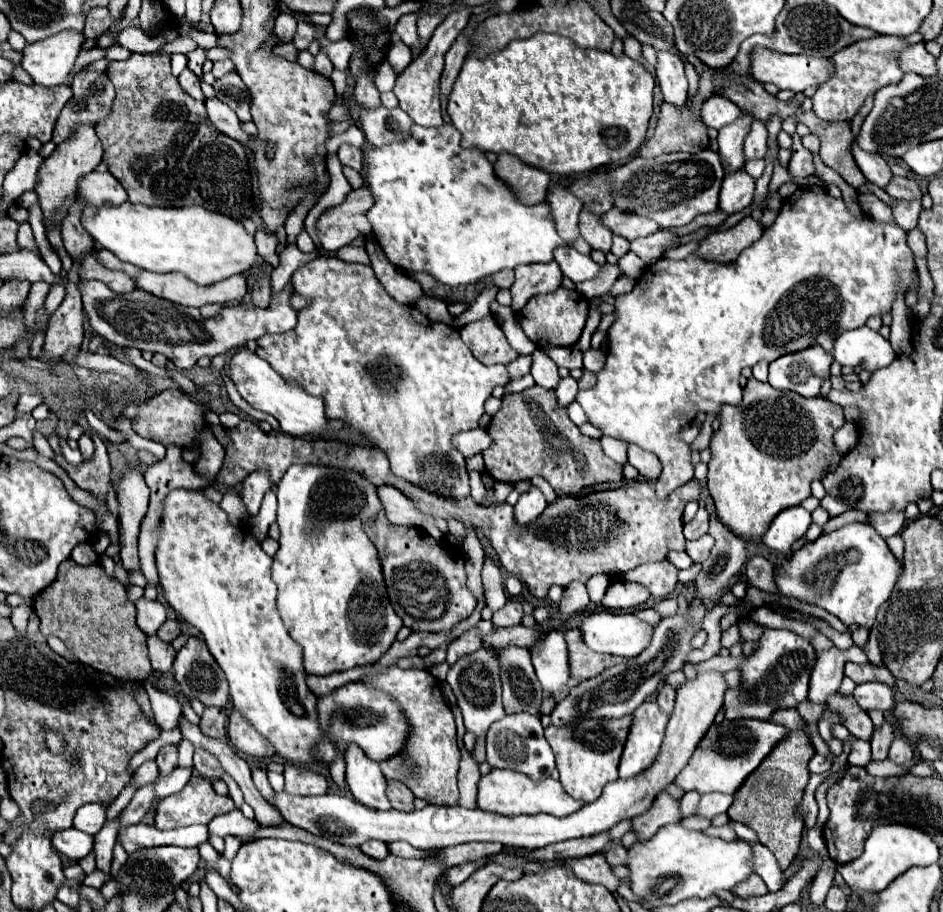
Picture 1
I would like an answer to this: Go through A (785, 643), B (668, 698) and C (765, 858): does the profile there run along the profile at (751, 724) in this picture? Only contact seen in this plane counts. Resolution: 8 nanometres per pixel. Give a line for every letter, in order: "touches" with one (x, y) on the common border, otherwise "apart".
A: touches (747, 717)
B: apart
C: apart

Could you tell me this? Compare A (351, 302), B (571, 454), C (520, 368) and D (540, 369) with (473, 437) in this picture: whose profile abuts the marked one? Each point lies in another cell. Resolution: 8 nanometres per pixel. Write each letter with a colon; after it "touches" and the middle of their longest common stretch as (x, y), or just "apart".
A: touches (454, 447)
B: touches (490, 439)
C: apart
D: apart

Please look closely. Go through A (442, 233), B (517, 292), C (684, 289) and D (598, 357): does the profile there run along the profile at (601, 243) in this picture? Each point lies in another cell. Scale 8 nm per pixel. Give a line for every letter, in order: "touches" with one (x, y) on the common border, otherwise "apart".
A: touches (586, 241)
B: apart
C: apart
D: apart

